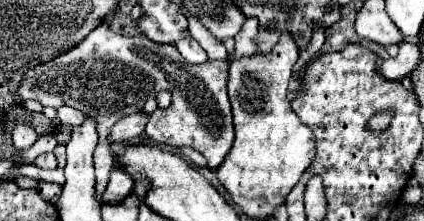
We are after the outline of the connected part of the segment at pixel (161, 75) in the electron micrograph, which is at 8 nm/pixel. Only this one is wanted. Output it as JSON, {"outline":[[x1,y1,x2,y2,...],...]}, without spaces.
{"outline":[[103,22,73,50,29,70,21,82,19,98,33,98,51,108,67,104,81,110,85,116,95,118,99,130,99,144,95,148,95,174,97,198,101,200,113,162,109,140,111,126,127,114,141,112,143,102,149,96,157,96,157,92,165,88,171,90,173,104,169,106,169,110,155,110,151,114,145,134,157,144,195,148,207,158,209,170,215,170,225,160,233,144,227,78,227,60,209,60,199,66,191,66,189,62,183,62,183,56,173,44,157,44,143,36,121,36,111,32,109,26]]}

